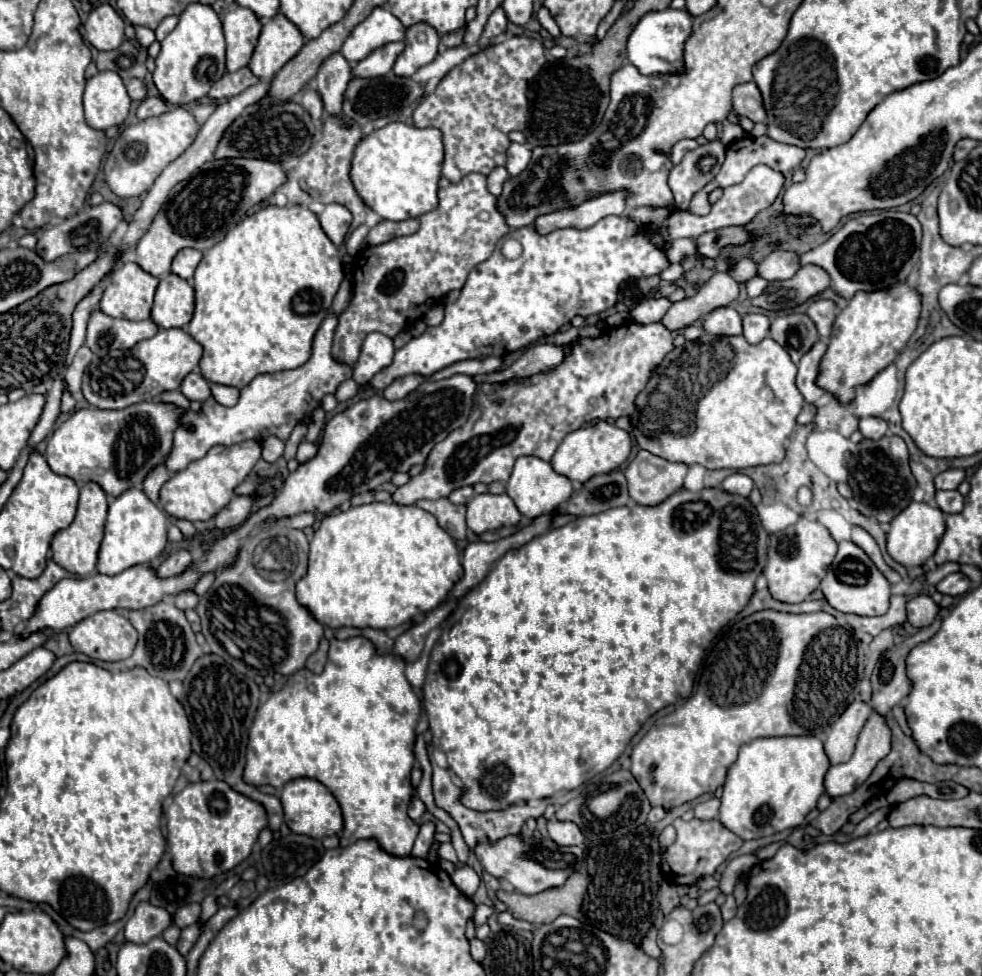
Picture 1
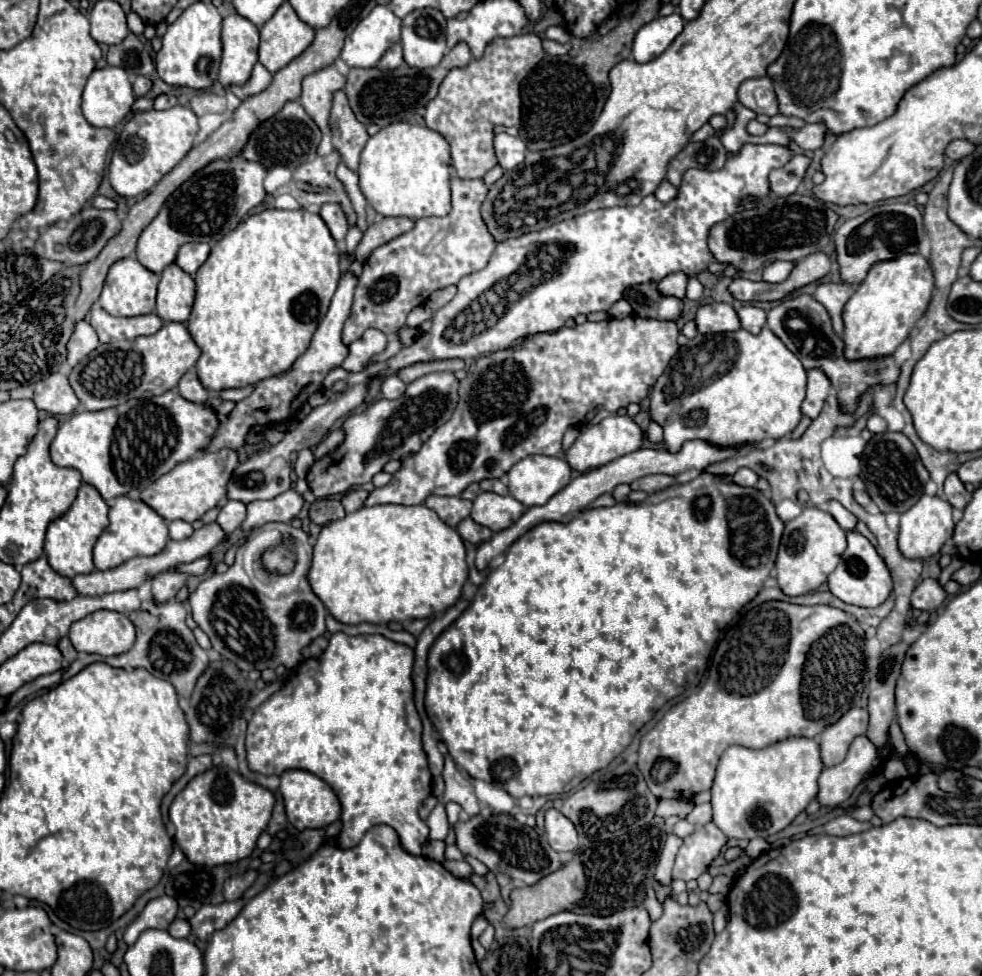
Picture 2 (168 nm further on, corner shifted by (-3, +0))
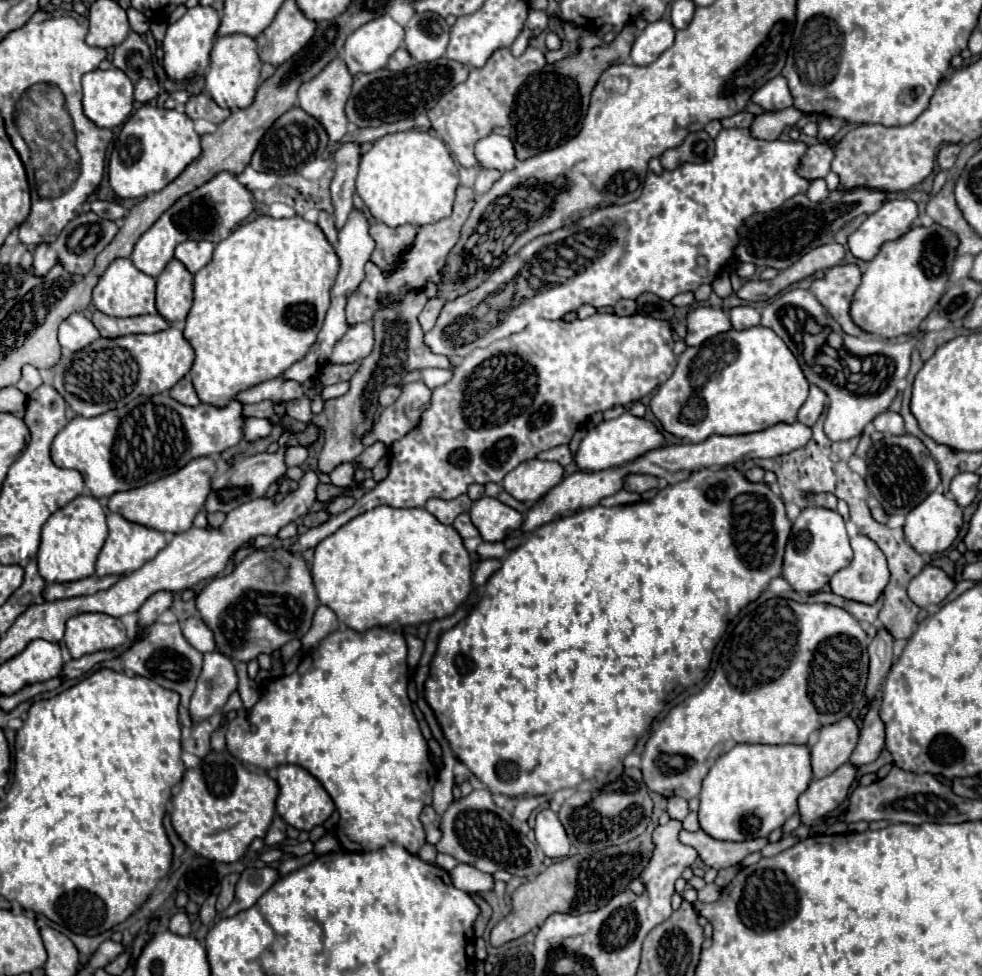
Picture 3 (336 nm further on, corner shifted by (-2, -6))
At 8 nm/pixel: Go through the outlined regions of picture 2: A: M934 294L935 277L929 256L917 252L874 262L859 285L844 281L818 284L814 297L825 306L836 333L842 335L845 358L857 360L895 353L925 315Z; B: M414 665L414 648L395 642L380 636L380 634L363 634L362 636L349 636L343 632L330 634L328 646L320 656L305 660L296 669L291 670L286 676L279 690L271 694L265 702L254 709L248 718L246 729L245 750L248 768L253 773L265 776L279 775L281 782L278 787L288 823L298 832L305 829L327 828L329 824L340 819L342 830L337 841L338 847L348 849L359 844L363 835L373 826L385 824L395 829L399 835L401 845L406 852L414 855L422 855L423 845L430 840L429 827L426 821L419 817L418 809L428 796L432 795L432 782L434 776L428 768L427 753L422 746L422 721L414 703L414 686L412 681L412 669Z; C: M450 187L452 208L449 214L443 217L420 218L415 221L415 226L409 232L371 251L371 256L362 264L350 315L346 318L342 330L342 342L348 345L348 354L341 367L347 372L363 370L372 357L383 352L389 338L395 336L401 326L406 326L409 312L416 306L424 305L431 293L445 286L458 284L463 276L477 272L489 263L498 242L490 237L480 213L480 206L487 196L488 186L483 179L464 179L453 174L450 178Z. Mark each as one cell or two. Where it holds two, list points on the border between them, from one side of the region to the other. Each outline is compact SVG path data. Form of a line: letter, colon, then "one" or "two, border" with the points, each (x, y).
A: two, border (858, 285), (844, 304), (841, 312), (843, 321), (842, 335)
B: two, border (279, 775), (292, 768), (306, 769), (318, 775), (335, 794), (340, 804), (340, 818)
C: two, border (389, 337), (380, 329), (369, 327), (359, 337), (347, 344)

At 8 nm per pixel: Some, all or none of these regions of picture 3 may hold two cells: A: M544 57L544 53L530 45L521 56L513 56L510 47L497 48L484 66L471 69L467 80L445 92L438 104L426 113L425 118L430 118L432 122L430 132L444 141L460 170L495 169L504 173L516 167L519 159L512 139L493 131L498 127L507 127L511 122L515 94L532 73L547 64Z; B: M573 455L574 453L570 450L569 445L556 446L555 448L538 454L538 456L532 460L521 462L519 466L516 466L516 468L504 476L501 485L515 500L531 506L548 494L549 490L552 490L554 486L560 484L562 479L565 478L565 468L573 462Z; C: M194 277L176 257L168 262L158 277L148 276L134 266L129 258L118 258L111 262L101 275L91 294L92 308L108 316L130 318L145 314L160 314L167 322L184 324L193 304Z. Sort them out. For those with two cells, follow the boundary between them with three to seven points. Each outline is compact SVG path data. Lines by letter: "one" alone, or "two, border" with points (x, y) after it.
A: two, border (492, 133), (482, 137), (474, 146), (474, 155), (481, 168)
B: two, border (537, 458), (552, 460), (565, 467)
C: two, border (155, 278), (154, 301), (157, 312)

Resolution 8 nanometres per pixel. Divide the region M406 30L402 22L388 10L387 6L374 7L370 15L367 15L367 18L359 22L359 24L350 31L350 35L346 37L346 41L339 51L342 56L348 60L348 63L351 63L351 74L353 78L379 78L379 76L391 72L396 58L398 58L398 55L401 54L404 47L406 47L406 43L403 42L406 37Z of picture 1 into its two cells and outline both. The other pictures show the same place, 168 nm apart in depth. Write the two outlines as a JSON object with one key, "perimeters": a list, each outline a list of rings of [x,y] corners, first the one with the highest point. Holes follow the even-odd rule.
{"perimeters":[[[[387,6],[374,7],[370,15],[350,31],[339,52],[353,66],[377,48],[403,41],[406,30]]],[[[403,41],[385,44],[366,55],[366,58],[351,67],[353,78],[379,78],[391,72],[398,55],[403,52],[406,43]]]]}

